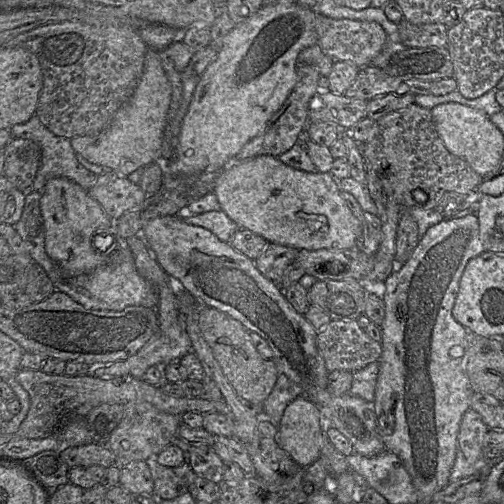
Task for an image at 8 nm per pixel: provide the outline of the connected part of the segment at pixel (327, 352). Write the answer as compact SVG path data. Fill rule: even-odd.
M331 320L317 334L317 346L329 372L355 372L378 361L382 345L370 338L357 320Z

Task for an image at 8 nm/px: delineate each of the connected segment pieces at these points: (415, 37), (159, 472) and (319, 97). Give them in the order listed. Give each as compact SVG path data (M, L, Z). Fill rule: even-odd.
M403 19L398 30L400 40L407 48L447 47L448 28L443 22L415 25Z
M187 462L178 467L169 468L158 463L154 480L154 495L158 499L171 500L186 492L195 478Z
M318 90L310 100L308 119L334 122L341 129L349 130L367 117L368 101Z

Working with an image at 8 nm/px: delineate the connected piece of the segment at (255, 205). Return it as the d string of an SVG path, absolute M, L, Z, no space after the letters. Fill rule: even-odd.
M259 155L246 160L231 161L216 182L214 193L221 209L239 228L249 230L268 243L288 246L297 250L349 250L359 247L362 223L340 195L339 184L328 173L309 173L284 164L278 157Z

